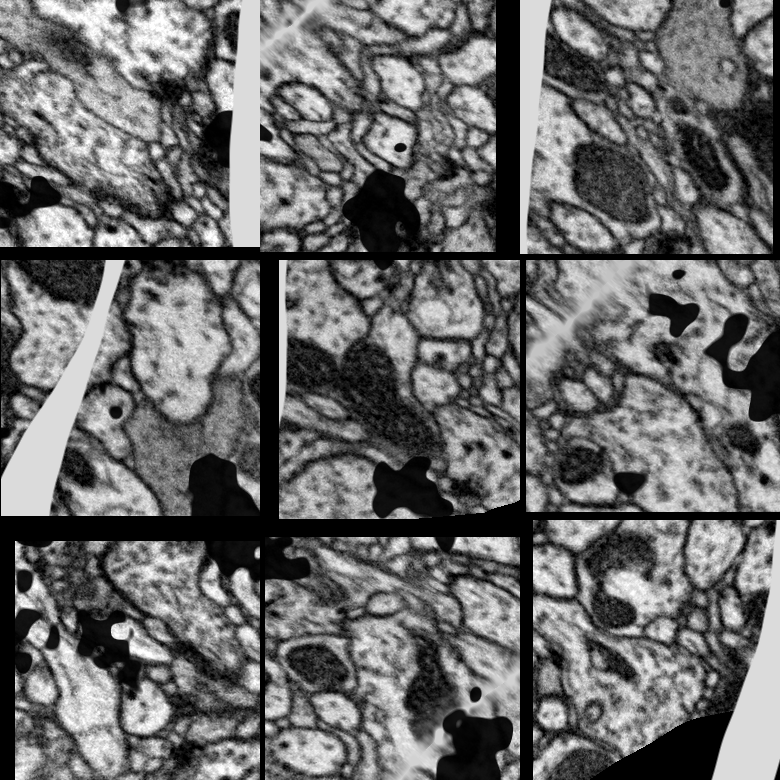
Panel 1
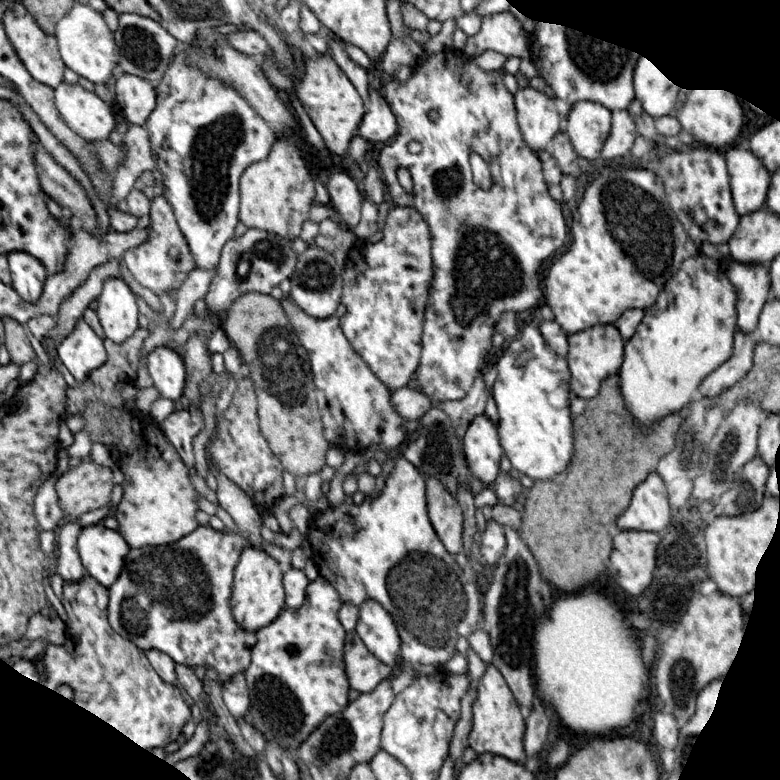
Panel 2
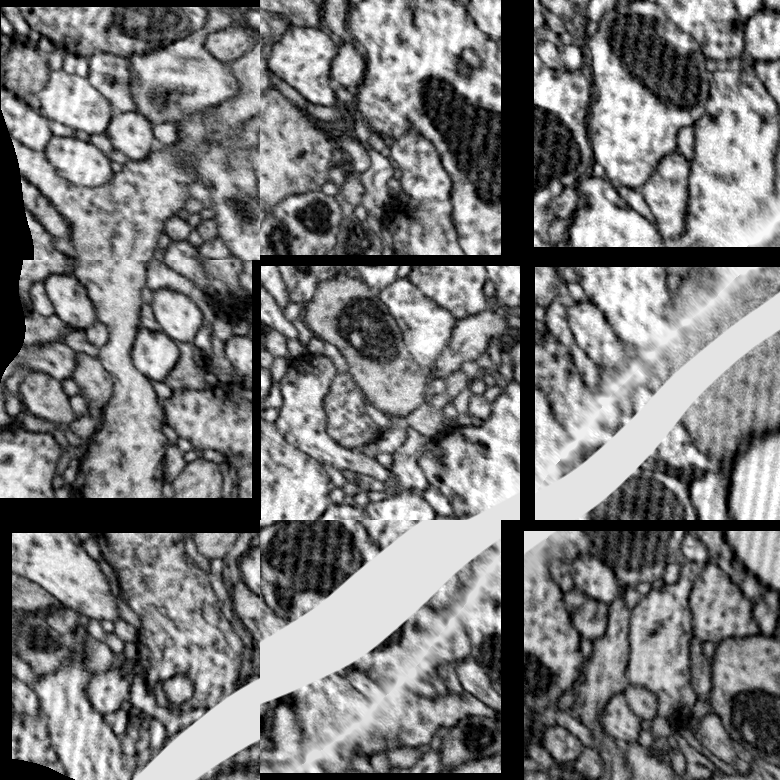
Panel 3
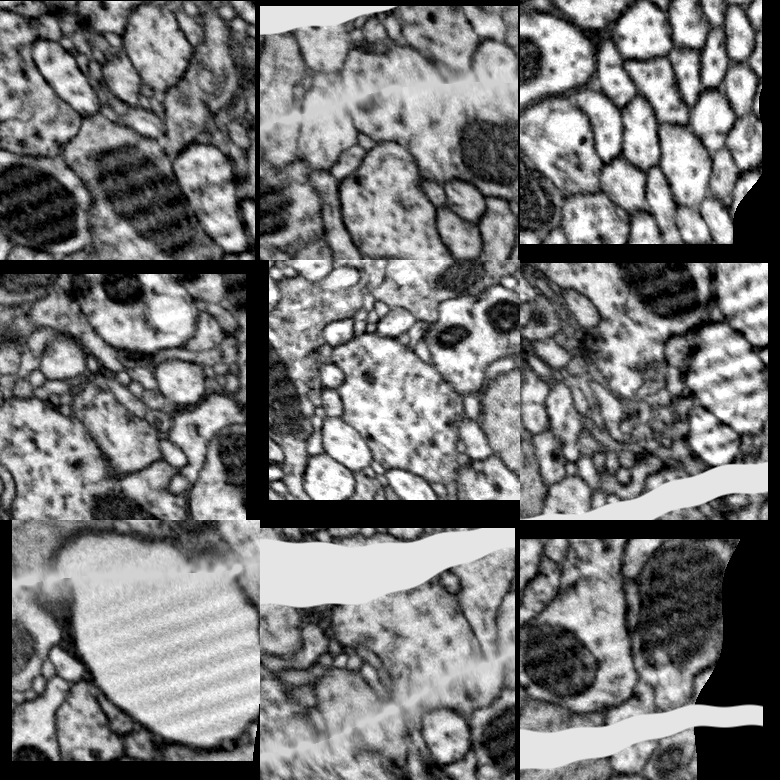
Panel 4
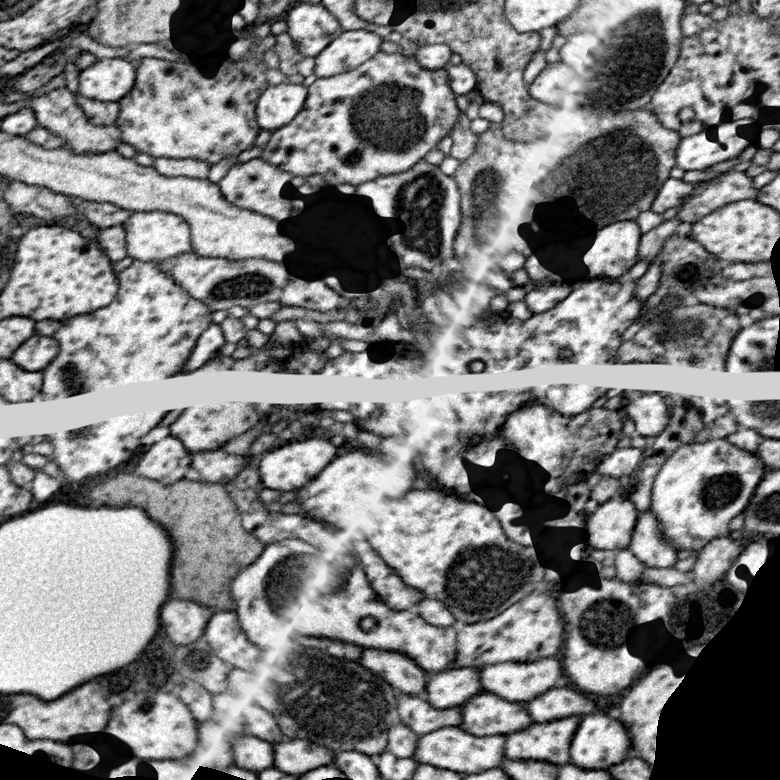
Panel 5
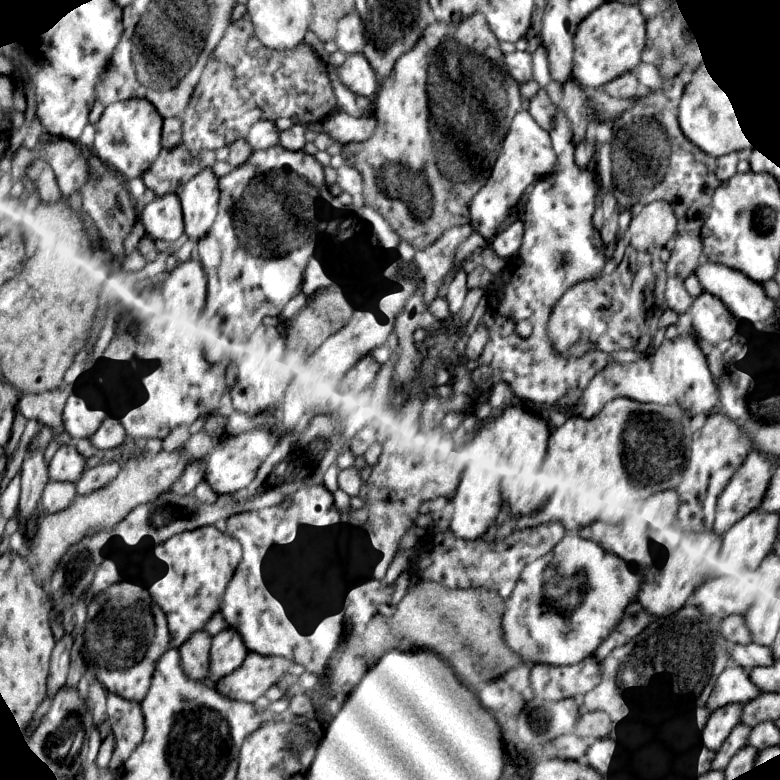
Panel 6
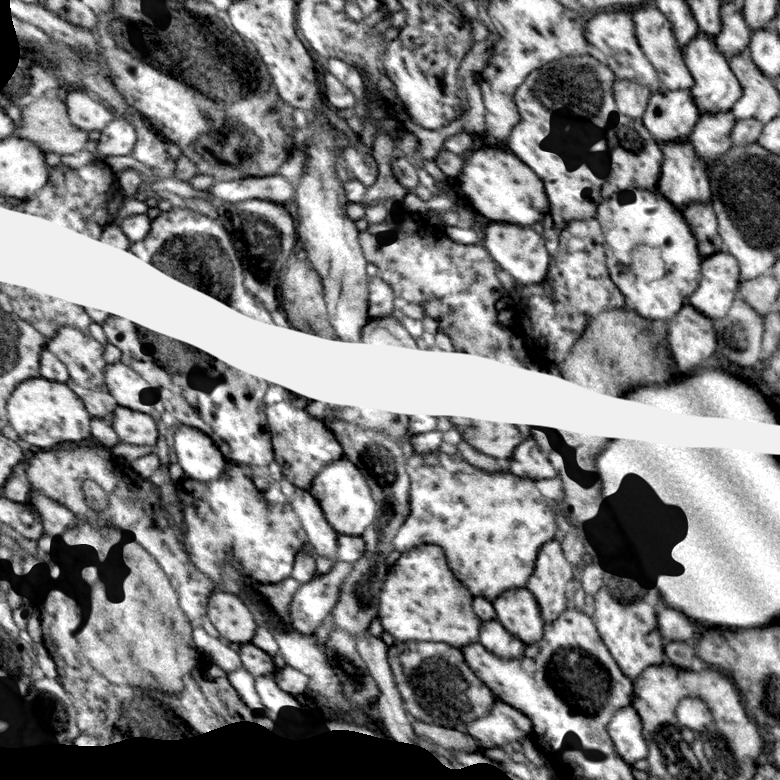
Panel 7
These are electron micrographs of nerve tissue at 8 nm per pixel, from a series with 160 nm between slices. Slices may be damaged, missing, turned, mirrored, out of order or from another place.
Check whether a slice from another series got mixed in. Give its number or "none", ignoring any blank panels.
none

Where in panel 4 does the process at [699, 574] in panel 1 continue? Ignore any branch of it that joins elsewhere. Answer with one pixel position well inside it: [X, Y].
[327, 131]

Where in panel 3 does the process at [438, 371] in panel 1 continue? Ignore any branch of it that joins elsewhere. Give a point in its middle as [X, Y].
[618, 723]

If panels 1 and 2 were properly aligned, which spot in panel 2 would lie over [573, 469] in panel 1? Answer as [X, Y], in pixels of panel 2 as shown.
[310, 268]

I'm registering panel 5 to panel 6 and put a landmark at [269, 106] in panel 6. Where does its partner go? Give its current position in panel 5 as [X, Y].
[466, 37]

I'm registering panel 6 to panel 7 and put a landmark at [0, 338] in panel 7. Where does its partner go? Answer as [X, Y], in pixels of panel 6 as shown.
[182, 60]

